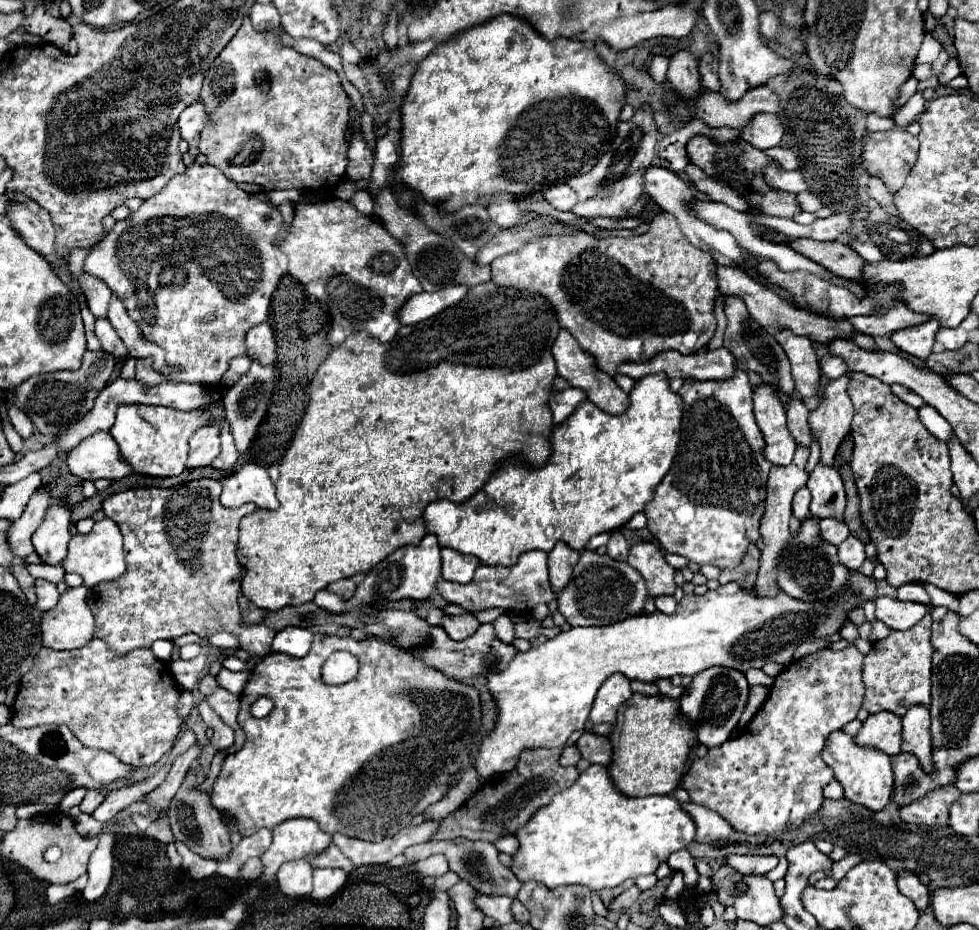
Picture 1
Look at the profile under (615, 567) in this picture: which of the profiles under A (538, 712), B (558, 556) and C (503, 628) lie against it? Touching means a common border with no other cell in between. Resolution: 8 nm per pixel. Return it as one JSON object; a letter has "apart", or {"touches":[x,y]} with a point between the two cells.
{"A":{"touches":[607,624]},"B":{"touches":[571,573]},"C":"apart"}

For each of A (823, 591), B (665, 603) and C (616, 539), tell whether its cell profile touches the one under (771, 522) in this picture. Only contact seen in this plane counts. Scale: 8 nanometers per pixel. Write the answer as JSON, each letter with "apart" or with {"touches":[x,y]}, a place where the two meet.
{"A":{"touches":[777,560]},"B":"apart","C":"apart"}

